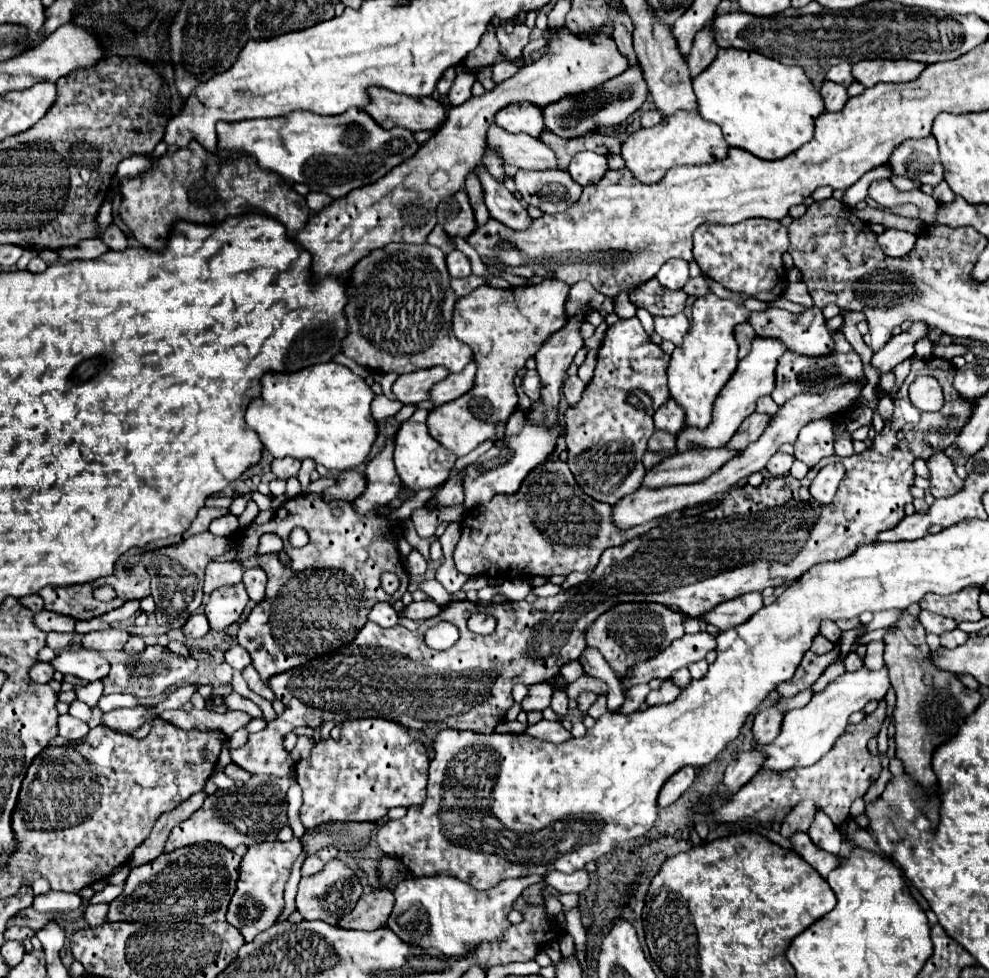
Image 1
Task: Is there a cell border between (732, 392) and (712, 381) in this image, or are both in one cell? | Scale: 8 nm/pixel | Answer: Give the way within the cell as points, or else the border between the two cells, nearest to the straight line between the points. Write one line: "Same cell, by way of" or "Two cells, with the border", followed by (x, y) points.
Two cells, with the border (683, 429), (697, 428), (703, 430), (710, 425), (713, 405), (721, 394), (721, 389), (725, 387), (733, 373), (737, 370), (740, 360)

